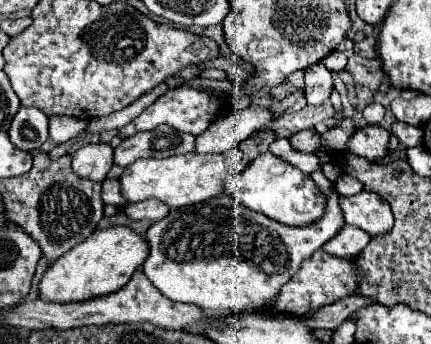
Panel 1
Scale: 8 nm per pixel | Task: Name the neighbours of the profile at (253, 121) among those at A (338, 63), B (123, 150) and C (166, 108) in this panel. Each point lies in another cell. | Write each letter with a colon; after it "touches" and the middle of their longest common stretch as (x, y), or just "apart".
A: apart
B: touches (195, 143)
C: touches (209, 124)

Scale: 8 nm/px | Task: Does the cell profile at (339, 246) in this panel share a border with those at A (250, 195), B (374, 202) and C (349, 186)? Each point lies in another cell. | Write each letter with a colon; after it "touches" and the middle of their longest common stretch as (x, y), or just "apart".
A: apart
B: touches (359, 228)
C: apart

